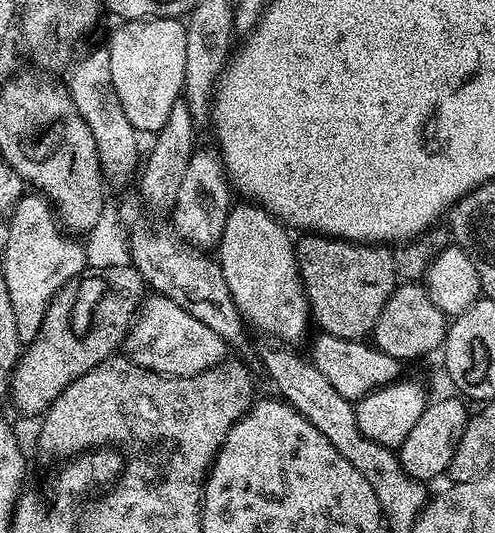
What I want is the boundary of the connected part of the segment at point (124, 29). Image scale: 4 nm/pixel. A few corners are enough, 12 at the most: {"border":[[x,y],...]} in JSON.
{"border":[[124,21],[106,42],[114,89],[138,133],[181,98],[185,27]]}

